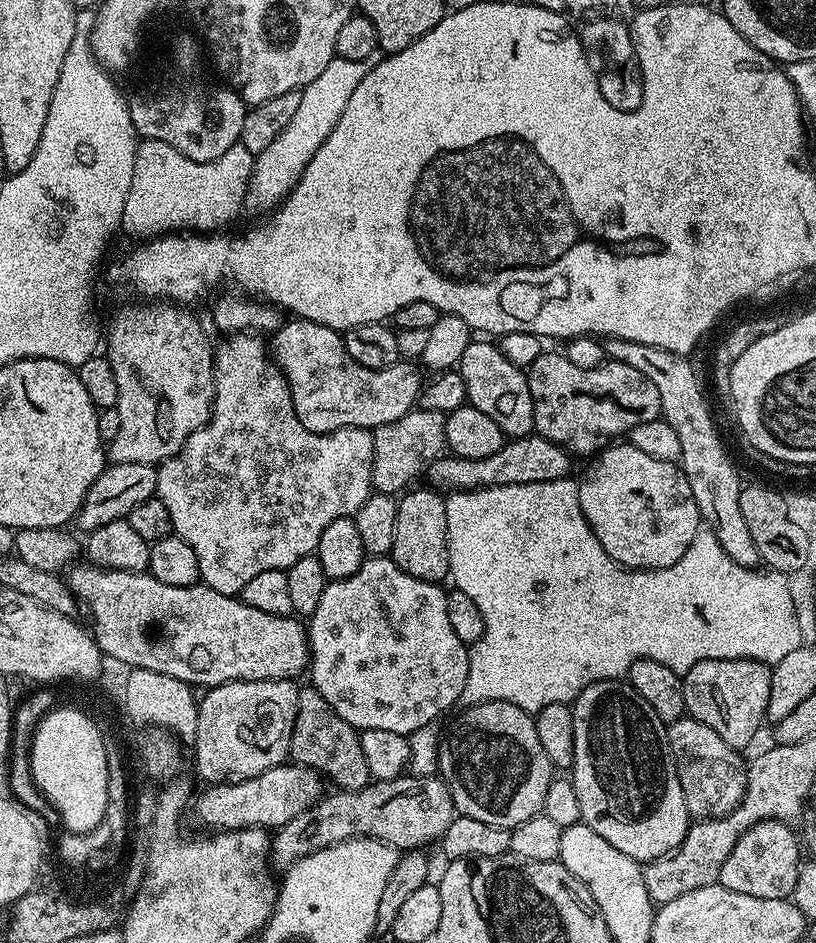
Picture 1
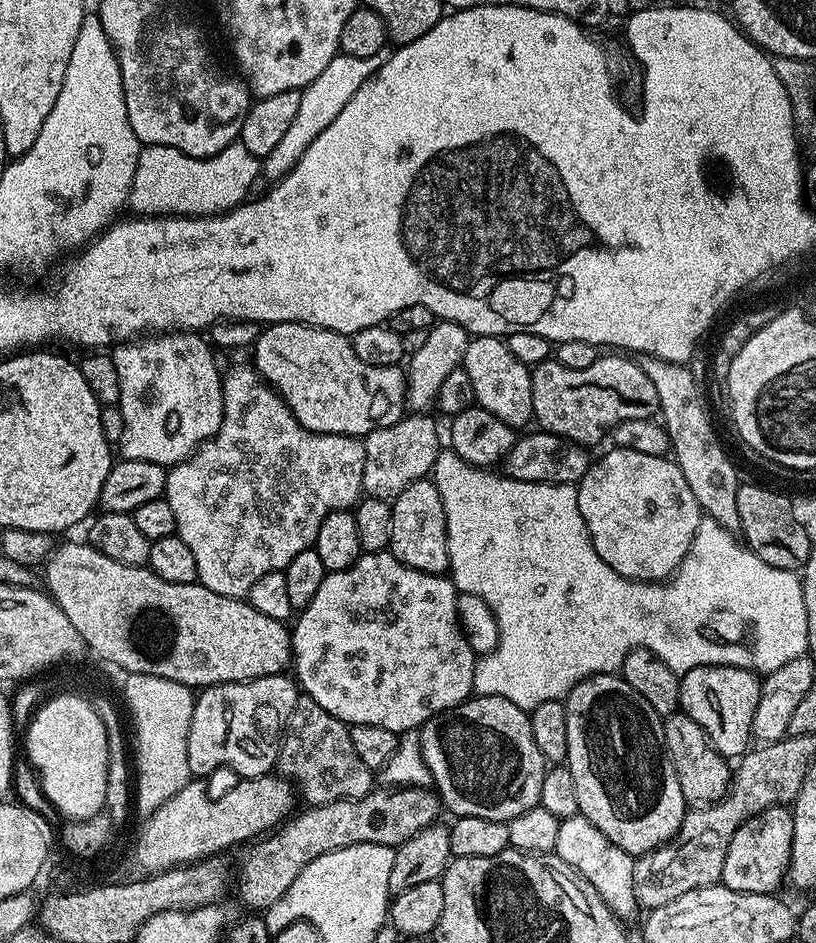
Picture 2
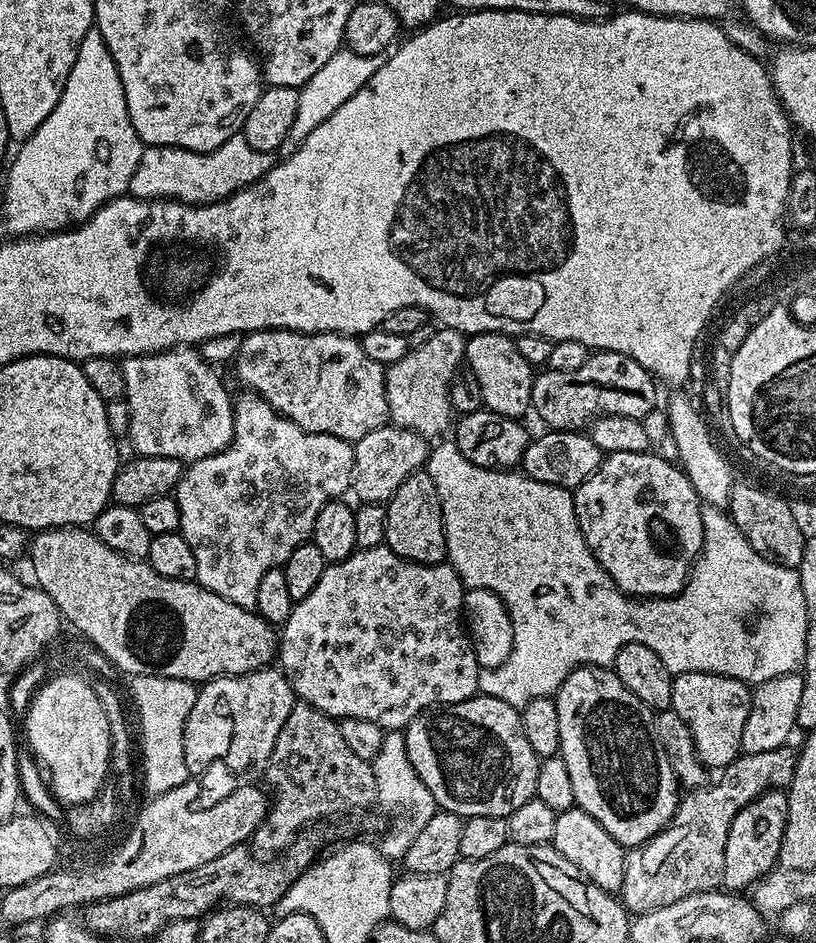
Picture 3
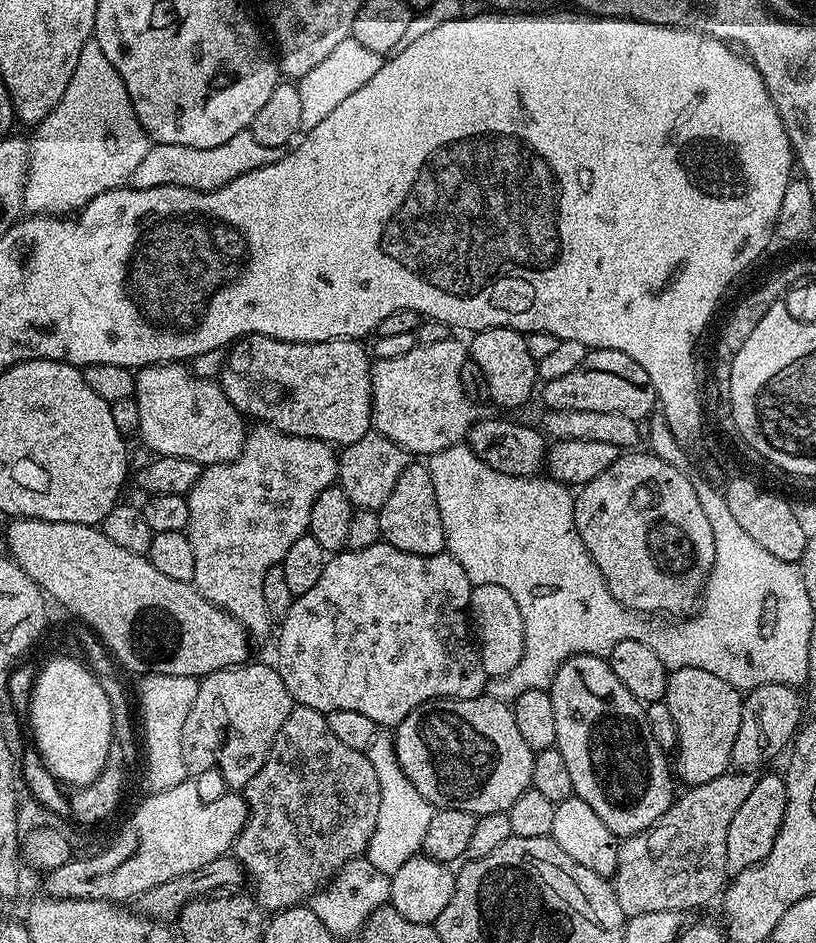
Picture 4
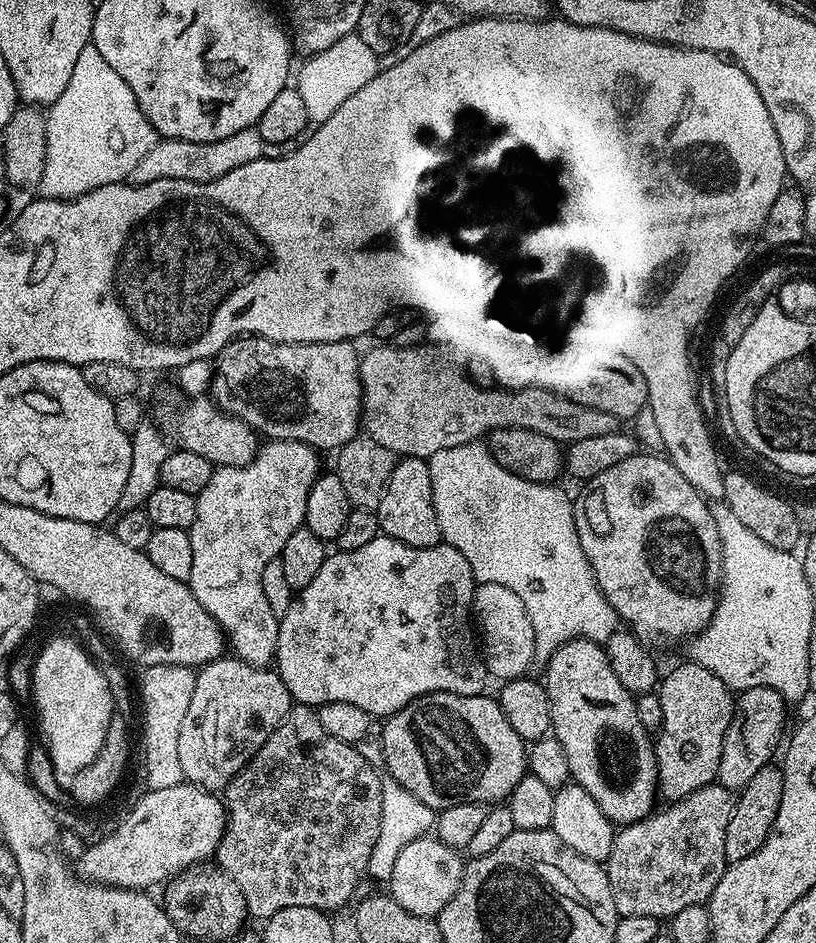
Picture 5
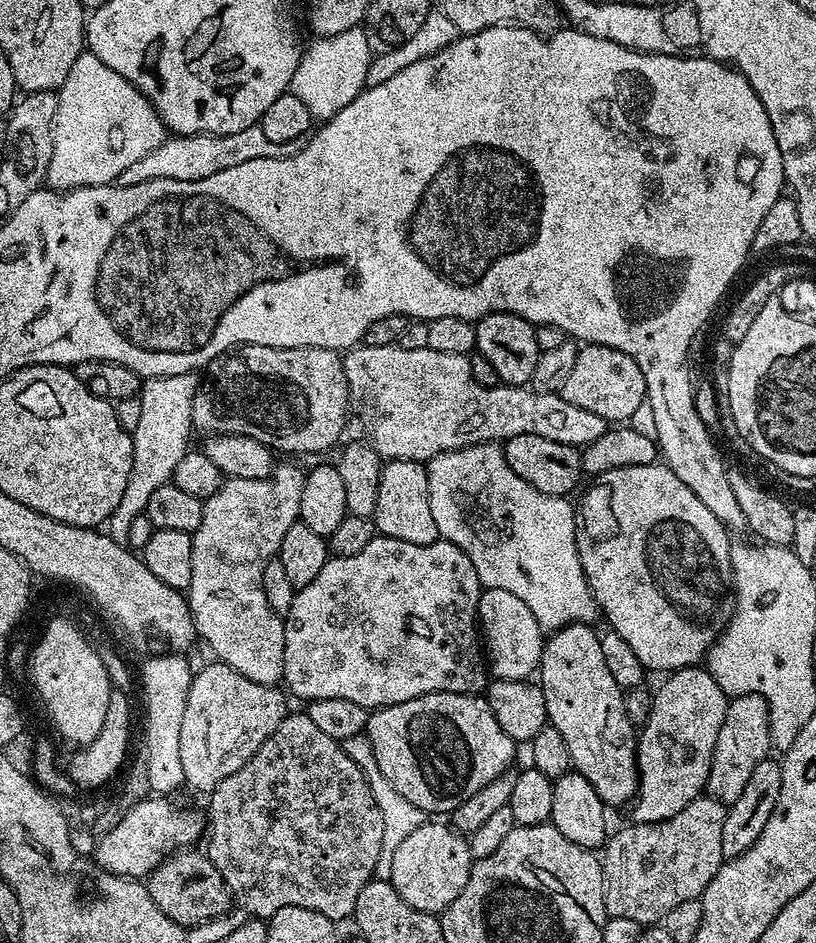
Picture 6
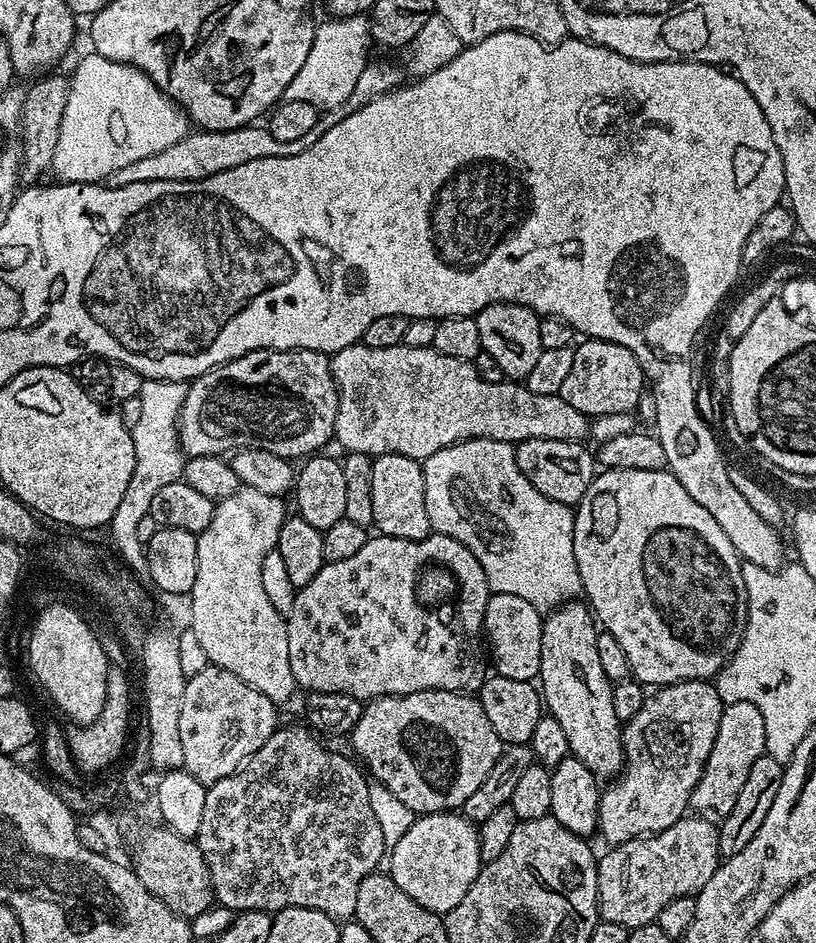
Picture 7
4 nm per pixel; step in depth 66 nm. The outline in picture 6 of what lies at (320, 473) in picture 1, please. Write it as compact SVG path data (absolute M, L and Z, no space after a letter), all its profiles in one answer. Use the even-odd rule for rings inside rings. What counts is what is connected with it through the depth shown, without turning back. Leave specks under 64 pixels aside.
M277 463L267 480L255 480L254 478L225 479L224 483L220 485L220 489L209 500L204 501L202 522L198 522L198 530L192 533L194 571L190 573L190 586L186 589L186 599L188 601L188 608L192 612L192 620L196 623L196 631L199 639L201 641L205 640L212 647L212 652L216 655L213 657L219 663L238 670L238 674L250 678L250 682L276 686L284 679L284 622L281 613L275 612L270 606L270 602L266 602L266 594L262 590L262 570L266 570L268 563L279 553L282 546L282 538L286 534L286 530L290 530L290 526L294 526L299 521L304 478L305 473L303 471L299 472L294 465Z

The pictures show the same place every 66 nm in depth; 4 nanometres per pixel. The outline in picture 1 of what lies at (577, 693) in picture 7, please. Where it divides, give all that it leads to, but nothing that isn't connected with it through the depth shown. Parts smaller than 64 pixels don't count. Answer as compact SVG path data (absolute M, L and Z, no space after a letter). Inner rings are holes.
M623 679L599 680L586 686L586 690L576 695L570 707L574 718L574 762L570 769L570 779L574 786L574 794L578 794L578 807L582 809L580 818L583 824L590 826L594 834L602 834L602 838L606 838L606 842L610 842L614 850L622 850L622 854L637 862L657 860L675 852L676 847L686 838L690 817L686 810L686 798L682 798L682 782L678 782L676 767L668 749L668 725L654 712L654 707L638 694L638 690Z

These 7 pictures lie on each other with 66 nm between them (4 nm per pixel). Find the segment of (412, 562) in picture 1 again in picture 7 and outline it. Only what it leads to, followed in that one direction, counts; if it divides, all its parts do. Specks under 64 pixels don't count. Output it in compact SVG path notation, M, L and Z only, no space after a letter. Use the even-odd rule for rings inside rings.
M406 454L375 457L370 478L370 503L374 505L372 522L379 535L403 540L424 540L433 535L430 514L426 514L426 478L421 461L406 458Z

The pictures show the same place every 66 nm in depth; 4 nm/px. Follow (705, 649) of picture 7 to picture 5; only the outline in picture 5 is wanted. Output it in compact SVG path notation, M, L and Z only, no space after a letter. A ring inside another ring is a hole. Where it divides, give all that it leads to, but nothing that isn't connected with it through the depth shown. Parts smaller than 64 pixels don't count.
M637 454L626 458L626 462L618 462L618 466L610 466L610 470L602 470L602 474L598 474L593 480L587 481L583 485L584 493L580 497L577 495L574 500L578 542L582 542L582 554L586 554L586 558L594 570L594 578L598 582L606 602L610 602L610 606L614 606L617 616L625 625L629 624L627 627L632 635L653 649L664 648L667 644L676 644L679 640L691 641L692 637L697 636L712 621L720 591L720 582L724 574L722 542L718 538L718 526L714 526L709 501L700 495L697 488L690 486L690 482L686 482L686 478L682 478L682 474L672 465L671 460L663 455L660 456Z

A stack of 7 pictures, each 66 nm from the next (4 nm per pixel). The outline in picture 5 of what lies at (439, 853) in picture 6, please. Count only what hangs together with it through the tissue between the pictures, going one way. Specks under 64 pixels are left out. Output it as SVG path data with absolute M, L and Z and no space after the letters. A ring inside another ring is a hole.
M427 834L404 846L394 862L393 876L390 881L390 895L402 906L402 910L410 910L410 914L439 917L440 911L454 898L458 886L462 882L465 861L460 860L461 853L457 849L446 846Z

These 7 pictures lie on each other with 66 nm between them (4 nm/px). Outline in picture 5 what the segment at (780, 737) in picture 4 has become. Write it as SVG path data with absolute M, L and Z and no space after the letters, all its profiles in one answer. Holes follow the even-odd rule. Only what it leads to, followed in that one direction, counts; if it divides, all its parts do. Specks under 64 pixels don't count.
M754 686L735 697L732 721L722 742L722 758L716 780L723 788L739 790L773 759L772 755L781 747L780 735L784 732L784 708L786 701L778 690L766 686Z

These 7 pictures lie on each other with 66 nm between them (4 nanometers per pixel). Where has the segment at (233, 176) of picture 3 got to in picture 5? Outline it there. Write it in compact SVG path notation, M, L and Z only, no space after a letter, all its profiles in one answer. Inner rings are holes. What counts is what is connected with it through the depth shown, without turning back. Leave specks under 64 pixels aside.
M254 126L246 130L238 130L238 134L230 134L230 138L222 138L218 142L182 142L160 138L157 139L154 150L148 151L140 159L138 166L130 170L128 180L134 184L159 180L185 180L195 184L214 182L222 178L222 174L230 174L230 170L238 170L238 166L246 166L246 162L282 158L289 150L289 145L266 142L266 138L262 138L262 134Z

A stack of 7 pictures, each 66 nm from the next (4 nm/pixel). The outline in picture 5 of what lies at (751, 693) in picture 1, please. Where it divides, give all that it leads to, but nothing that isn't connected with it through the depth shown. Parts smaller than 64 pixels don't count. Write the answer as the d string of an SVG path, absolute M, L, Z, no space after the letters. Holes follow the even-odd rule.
M683 662L668 673L663 673L658 684L658 695L662 706L662 722L654 736L656 749L656 787L665 801L675 802L688 796L694 790L713 783L718 774L722 758L722 742L732 721L734 693L725 686L722 678L714 678L710 670L691 662Z

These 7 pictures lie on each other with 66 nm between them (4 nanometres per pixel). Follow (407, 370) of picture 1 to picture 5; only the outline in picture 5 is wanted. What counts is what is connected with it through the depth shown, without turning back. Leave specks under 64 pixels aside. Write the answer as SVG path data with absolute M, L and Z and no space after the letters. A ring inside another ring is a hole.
M238 336L214 357L210 399L225 416L246 422L258 434L265 432L268 440L293 440L317 450L339 449L362 428L360 356L352 347L350 340L280 344L261 336Z

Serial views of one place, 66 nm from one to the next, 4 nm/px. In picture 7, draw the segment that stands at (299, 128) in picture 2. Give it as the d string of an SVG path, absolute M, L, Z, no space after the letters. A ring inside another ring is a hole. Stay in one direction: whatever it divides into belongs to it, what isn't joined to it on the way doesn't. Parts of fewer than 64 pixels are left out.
M367 15L327 19L316 24L310 54L306 54L302 70L298 70L298 74L294 74L294 78L290 81L290 86L286 86L284 100L310 102L310 106L321 110L341 107L354 91L362 70L368 67L370 63L368 44L373 43L373 38Z

